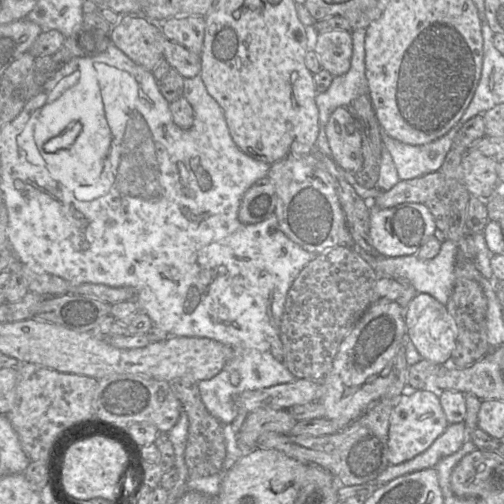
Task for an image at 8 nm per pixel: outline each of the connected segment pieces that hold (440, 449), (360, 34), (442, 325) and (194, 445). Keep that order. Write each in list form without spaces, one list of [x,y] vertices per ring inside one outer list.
[[[464,423],[449,424],[445,431],[424,452],[401,464],[389,465],[373,483],[382,486],[397,477],[435,467],[442,458],[457,452],[464,442]]]
[[[356,29],[351,32],[353,51],[349,71],[344,75],[333,77],[329,88],[315,97],[319,111],[316,149],[329,159],[334,159],[326,137],[326,124],[330,115],[336,108],[349,107],[357,97],[368,95],[365,74],[365,34],[366,29]]]
[[[417,293],[404,311],[406,334],[423,359],[448,364],[455,348],[457,329],[446,307],[427,293]]]
[[[175,379],[170,387],[182,405],[189,420],[188,437],[184,452],[184,460],[190,478],[201,478],[214,475],[222,469],[226,457],[226,445],[223,425],[212,416],[201,400],[198,383]]]

